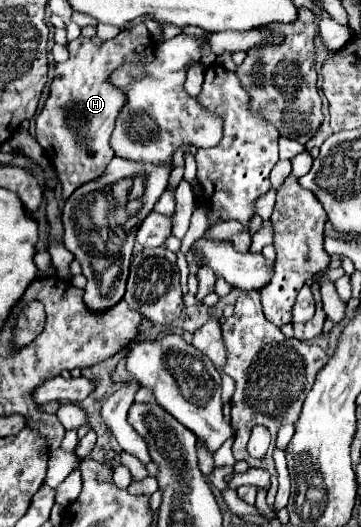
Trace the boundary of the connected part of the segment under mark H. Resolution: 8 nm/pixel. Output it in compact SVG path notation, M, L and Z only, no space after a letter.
M144 22L132 26L130 30L122 30L116 38L102 42L94 38L76 38L68 44L70 58L66 62L56 64L56 78L50 86L50 96L44 104L44 110L36 118L36 142L42 146L46 156L50 158L58 180L62 184L64 200L70 194L90 180L96 180L106 164L114 158L108 140L114 130L114 120L124 106L124 94L108 84L108 76L112 70L126 62L136 60L152 60L152 38Z

